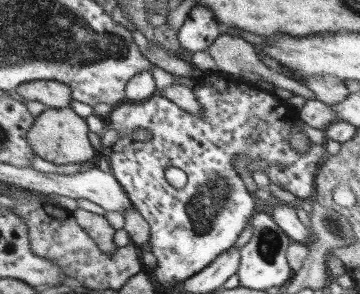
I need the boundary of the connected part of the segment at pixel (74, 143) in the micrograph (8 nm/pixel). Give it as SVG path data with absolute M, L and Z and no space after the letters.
M46 108L35 118L33 126L27 132L27 143L37 156L57 166L83 164L95 160L97 151L89 141L86 119L79 117L71 108Z

